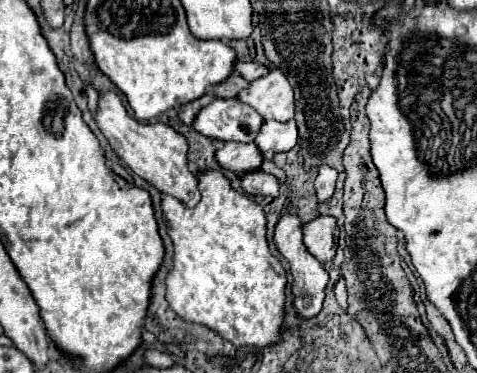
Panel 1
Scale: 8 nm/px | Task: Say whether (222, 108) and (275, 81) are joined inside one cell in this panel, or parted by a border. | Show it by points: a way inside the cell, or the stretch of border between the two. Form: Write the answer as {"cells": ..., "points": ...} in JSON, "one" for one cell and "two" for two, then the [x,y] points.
{"cells":"two","points":[[237,98],[240,101],[242,101],[242,103],[245,103],[246,105],[253,107],[264,118],[264,121]]}

